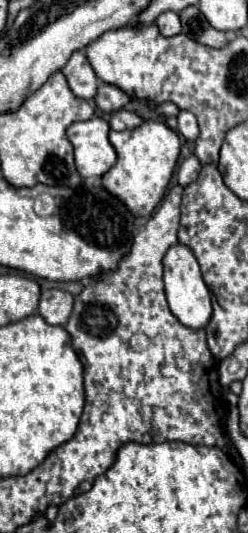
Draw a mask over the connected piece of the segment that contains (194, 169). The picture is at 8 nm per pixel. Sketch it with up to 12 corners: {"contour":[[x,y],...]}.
{"contour":[[195,155],[187,157],[177,173],[179,185],[193,183],[201,171]]}

